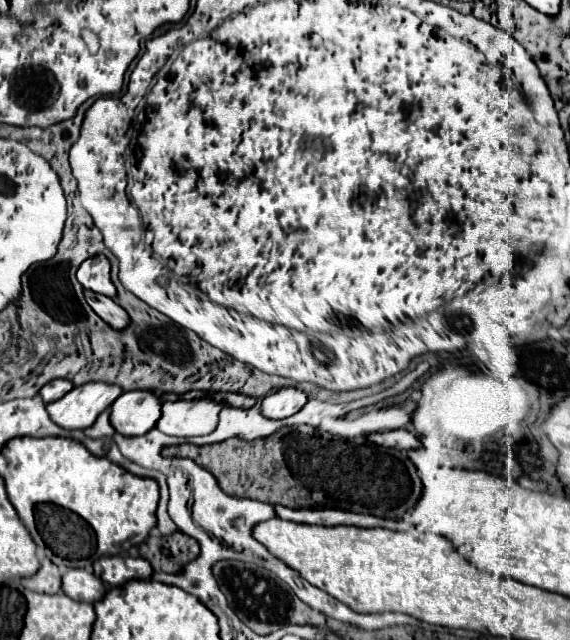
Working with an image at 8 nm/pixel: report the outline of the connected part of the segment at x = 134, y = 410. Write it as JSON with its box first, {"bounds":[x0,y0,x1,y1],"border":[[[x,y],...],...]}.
{"bounds":[111,390,161,436],"border":[[[133,390],[123,392],[111,404],[111,426],[123,436],[141,436],[159,420],[161,400],[153,392]]]}

